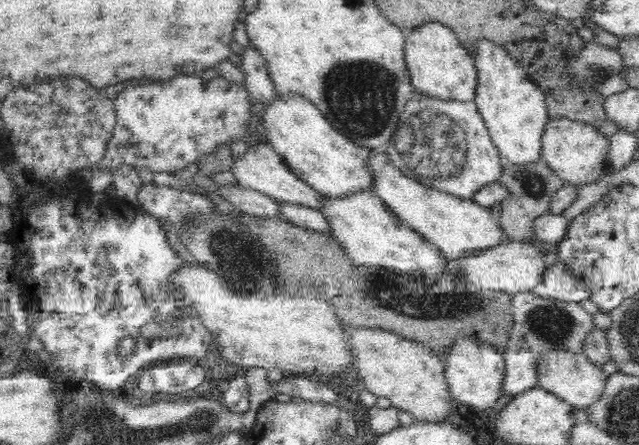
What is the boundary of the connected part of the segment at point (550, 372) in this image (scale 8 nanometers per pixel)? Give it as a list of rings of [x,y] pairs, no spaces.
[[[562,349],[559,353],[543,357],[538,366],[540,387],[552,395],[558,396],[563,402],[571,405],[578,414],[593,410],[593,406],[605,394],[610,375],[600,366],[593,364],[585,354],[576,355]]]

